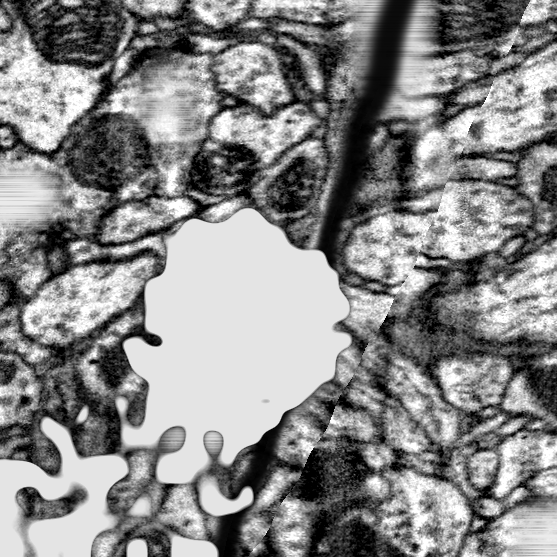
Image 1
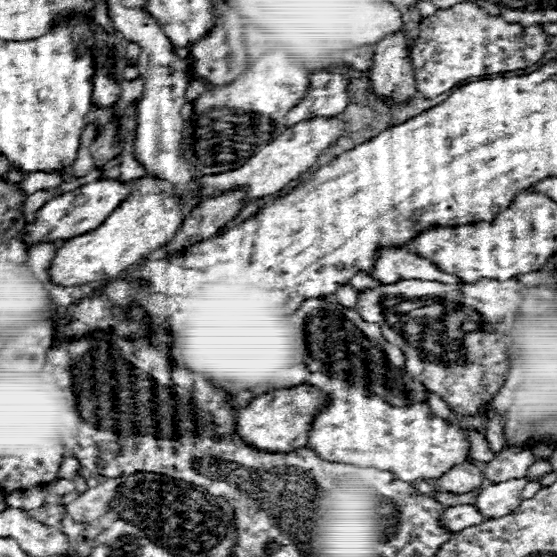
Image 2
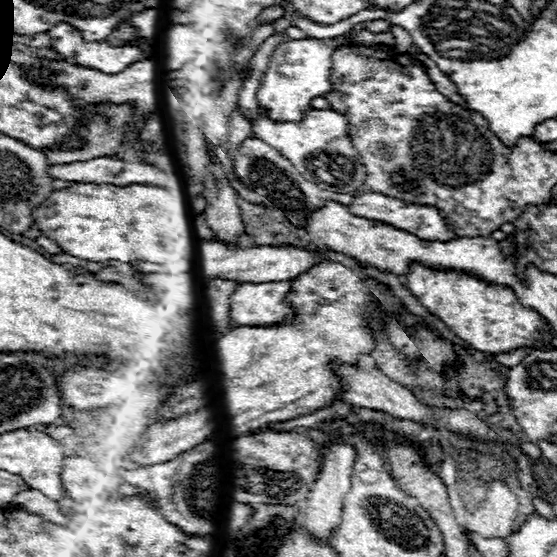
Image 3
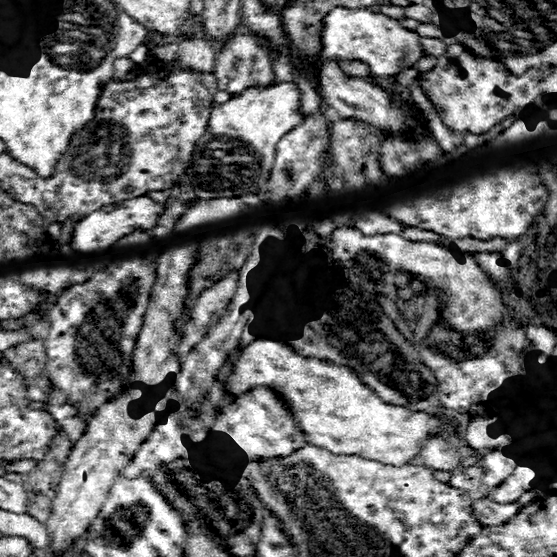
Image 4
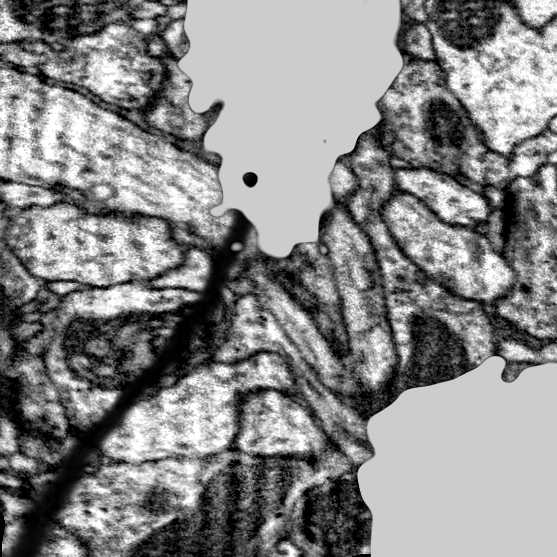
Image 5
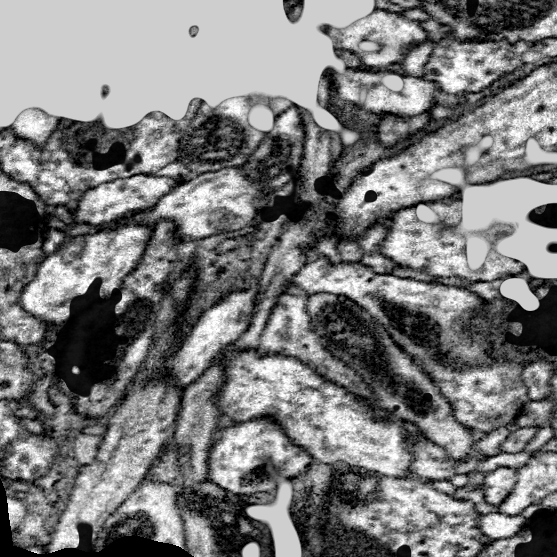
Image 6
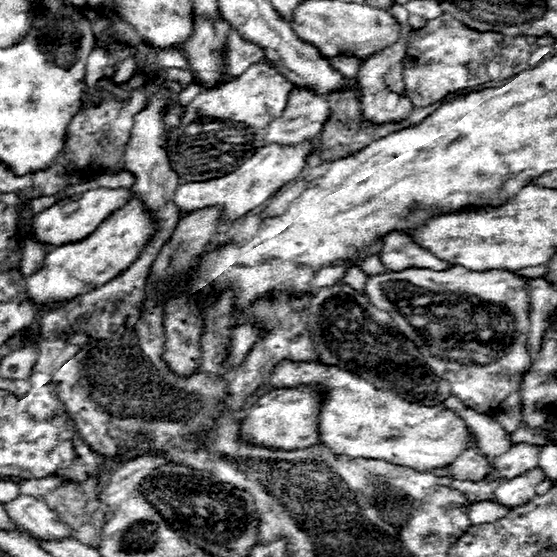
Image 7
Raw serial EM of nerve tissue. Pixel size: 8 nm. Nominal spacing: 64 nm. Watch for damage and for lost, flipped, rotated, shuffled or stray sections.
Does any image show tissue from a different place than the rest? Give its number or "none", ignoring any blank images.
none

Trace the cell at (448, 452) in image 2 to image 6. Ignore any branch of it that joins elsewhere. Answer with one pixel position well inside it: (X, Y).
(337, 427)

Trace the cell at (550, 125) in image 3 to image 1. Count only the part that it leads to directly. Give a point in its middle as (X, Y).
(6, 139)

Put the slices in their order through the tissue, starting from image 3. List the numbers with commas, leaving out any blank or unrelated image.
3, 1, 6, 4, 5, 7, 2

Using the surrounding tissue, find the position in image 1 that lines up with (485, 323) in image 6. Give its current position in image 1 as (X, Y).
(469, 301)

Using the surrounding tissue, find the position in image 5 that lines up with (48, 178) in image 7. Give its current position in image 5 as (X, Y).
(483, 162)

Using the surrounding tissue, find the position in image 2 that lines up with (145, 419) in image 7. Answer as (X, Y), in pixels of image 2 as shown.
(133, 427)

